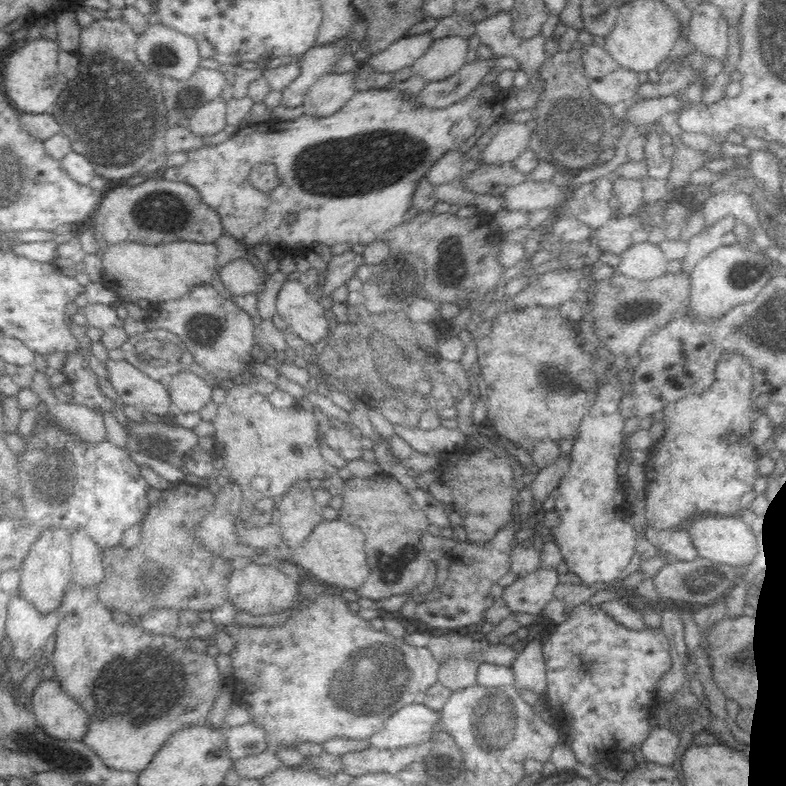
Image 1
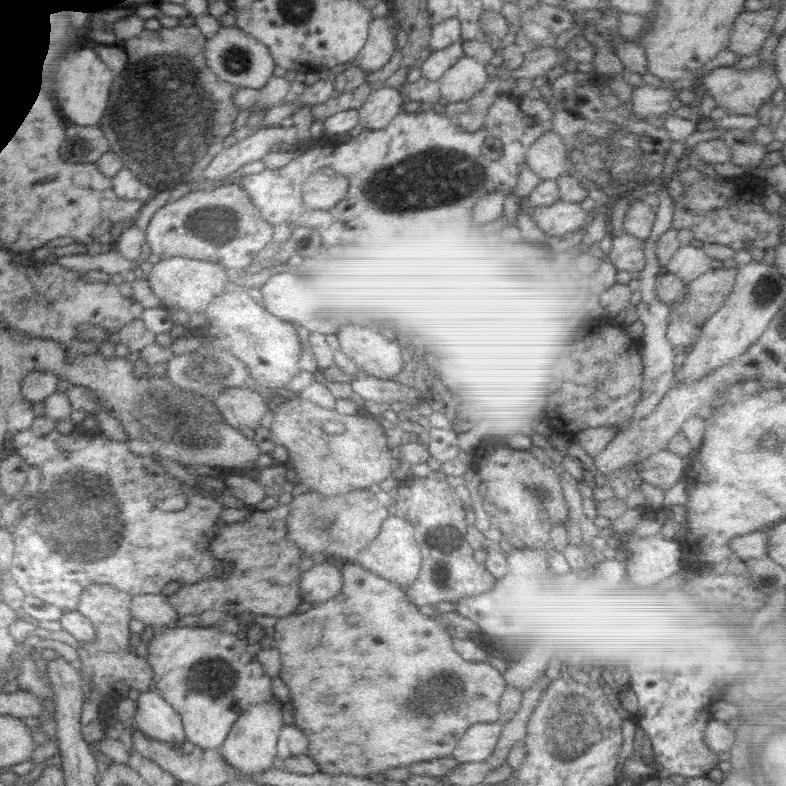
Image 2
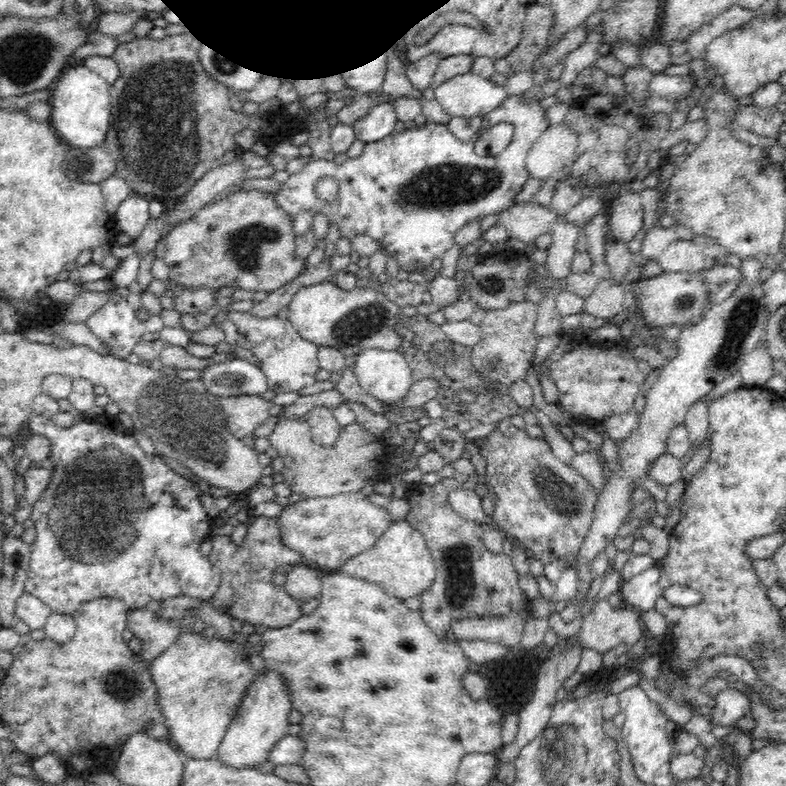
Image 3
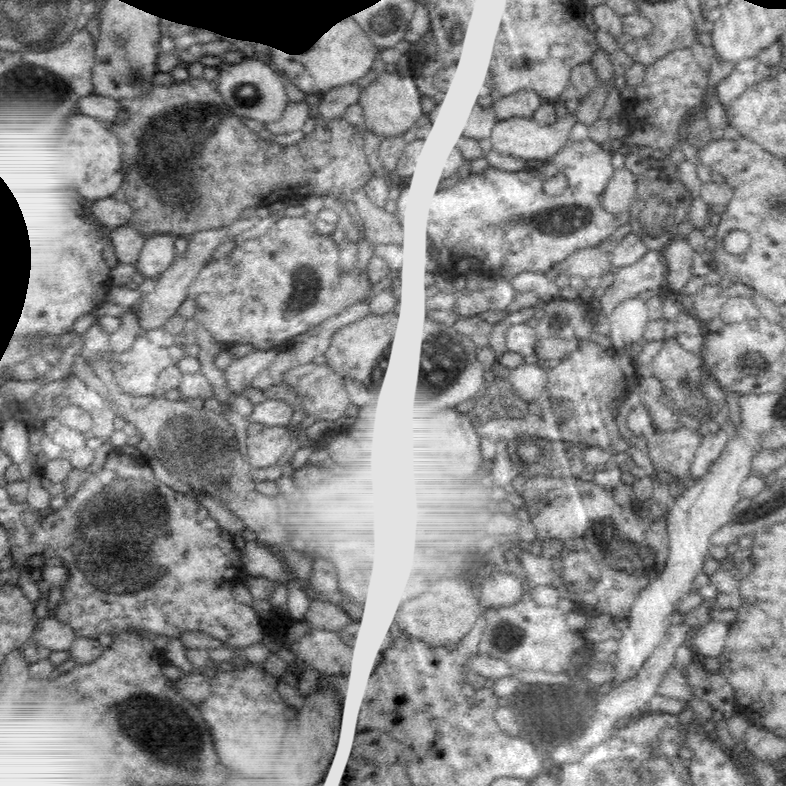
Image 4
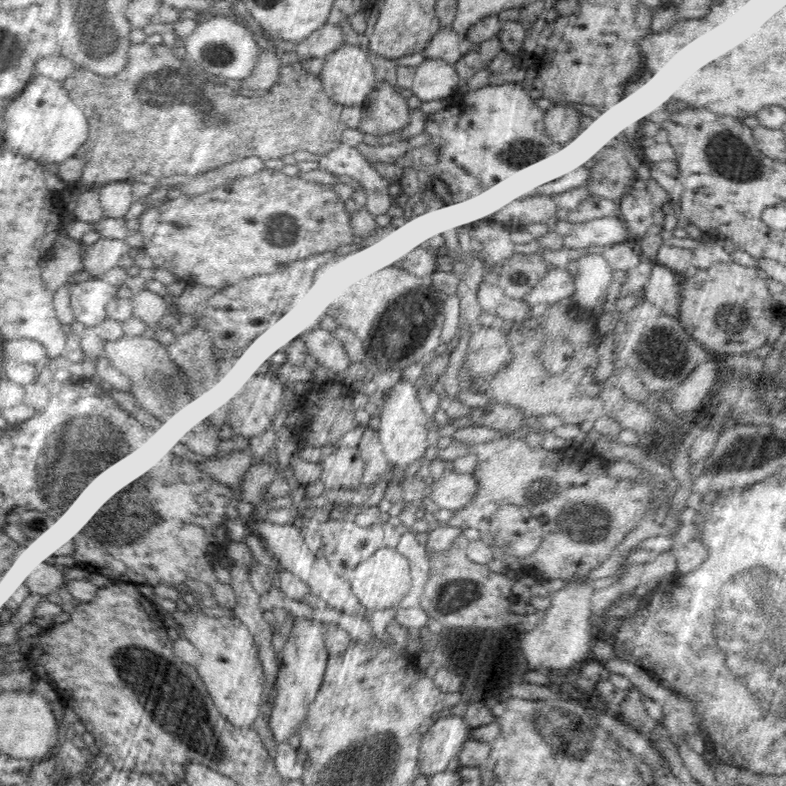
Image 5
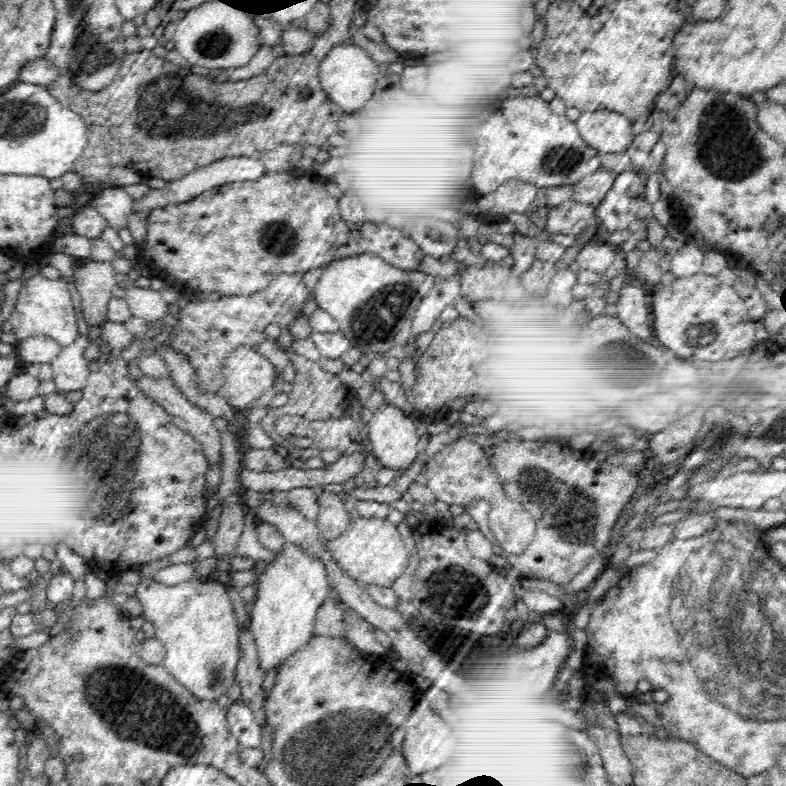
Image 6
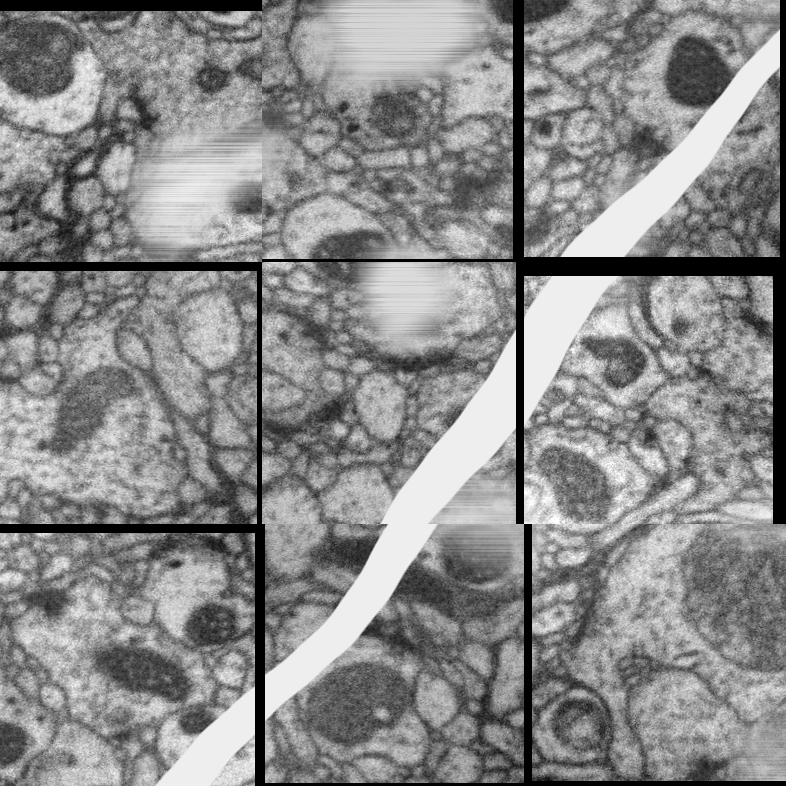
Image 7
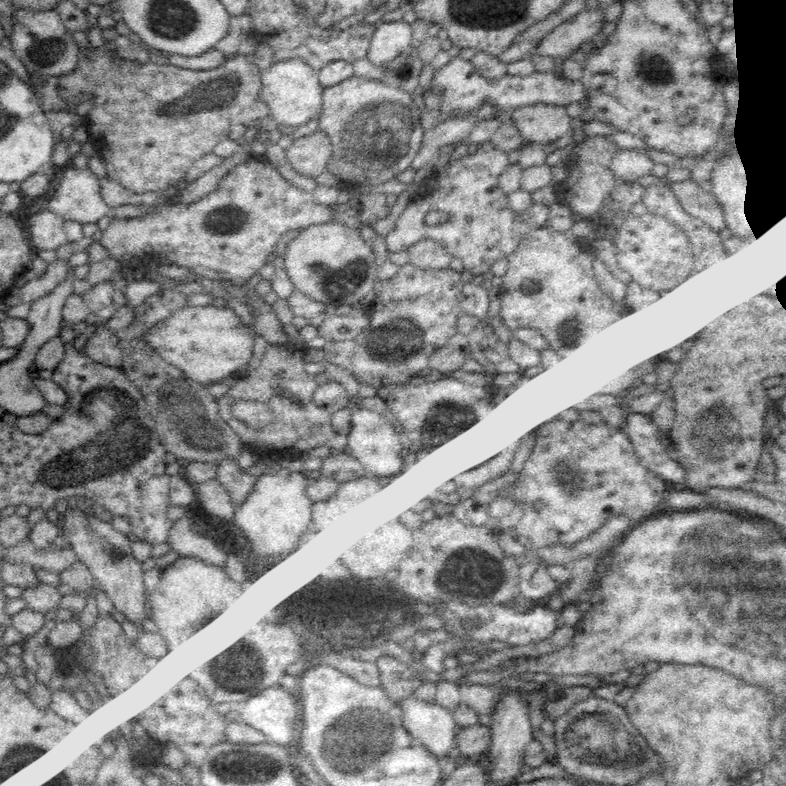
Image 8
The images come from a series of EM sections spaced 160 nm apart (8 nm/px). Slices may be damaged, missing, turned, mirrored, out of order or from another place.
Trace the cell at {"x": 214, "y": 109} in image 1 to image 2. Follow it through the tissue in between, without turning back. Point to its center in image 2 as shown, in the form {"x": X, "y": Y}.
{"x": 255, "y": 148}

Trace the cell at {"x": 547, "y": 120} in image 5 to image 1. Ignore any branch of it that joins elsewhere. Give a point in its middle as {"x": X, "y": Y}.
{"x": 510, "y": 141}

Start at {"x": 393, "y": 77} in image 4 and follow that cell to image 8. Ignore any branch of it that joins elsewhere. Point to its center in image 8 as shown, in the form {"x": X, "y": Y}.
{"x": 293, "y": 92}

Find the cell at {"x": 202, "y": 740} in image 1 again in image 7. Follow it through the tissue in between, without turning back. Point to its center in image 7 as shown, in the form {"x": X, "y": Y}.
{"x": 294, "y": 526}

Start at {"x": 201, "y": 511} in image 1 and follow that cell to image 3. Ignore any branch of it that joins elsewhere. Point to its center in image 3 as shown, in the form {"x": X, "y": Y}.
{"x": 248, "y": 568}

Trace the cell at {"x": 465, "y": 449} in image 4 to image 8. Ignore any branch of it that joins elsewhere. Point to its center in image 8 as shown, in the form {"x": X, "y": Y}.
{"x": 373, "y": 440}

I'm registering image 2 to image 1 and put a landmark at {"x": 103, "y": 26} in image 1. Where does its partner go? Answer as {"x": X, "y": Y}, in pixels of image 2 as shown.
{"x": 159, "y": 32}

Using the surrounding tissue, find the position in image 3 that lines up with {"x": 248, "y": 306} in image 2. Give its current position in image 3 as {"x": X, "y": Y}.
{"x": 268, "y": 324}

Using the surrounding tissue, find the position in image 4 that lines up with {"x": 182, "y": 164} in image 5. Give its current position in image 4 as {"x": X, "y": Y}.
{"x": 227, "y": 215}

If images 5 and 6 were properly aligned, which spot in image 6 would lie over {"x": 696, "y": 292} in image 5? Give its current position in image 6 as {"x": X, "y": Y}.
{"x": 661, "y": 303}

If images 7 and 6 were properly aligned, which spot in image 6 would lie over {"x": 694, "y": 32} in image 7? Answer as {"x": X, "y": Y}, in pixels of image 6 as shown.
{"x": 725, "y": 99}

